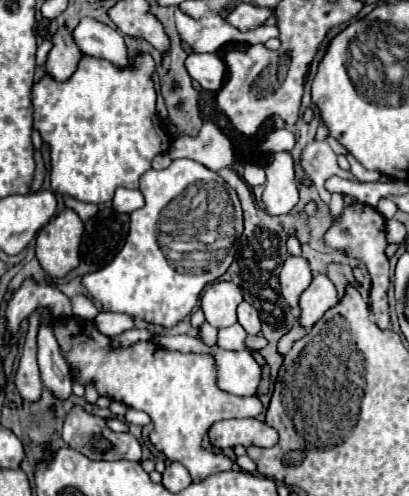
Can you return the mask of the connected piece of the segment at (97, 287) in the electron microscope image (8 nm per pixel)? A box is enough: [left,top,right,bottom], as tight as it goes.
[82,159,244,329]

